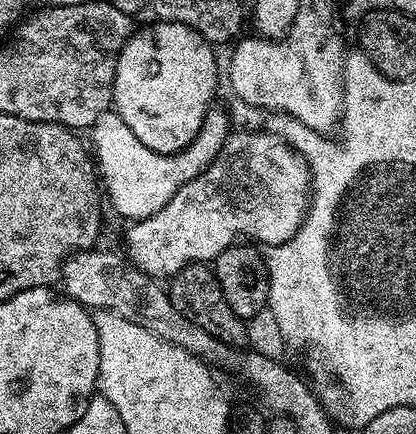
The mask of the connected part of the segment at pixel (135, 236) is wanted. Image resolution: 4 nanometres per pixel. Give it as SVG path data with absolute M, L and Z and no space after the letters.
M268 129L261 130L241 130L230 133L225 143L221 145L221 151L215 156L213 163L204 170L199 176L195 176L193 180L187 180L187 184L183 184L183 188L179 188L179 192L175 192L175 196L171 196L171 200L167 200L167 204L163 208L159 208L159 212L155 212L146 218L138 218L132 223L133 226L125 234L125 250L128 261L136 266L138 270L142 270L144 274L148 274L154 280L168 280L174 274L178 274L185 266L189 266L192 262L209 264L216 260L228 246L234 245L238 240L252 240L254 243L262 244L266 247L278 246L287 240L291 240L295 236L295 232L299 232L299 228L303 224L307 213L307 203L311 198L311 187L313 184L313 174L309 171L309 165L305 163L304 158L297 153L293 147L288 146L282 138L277 134L269 133Z

